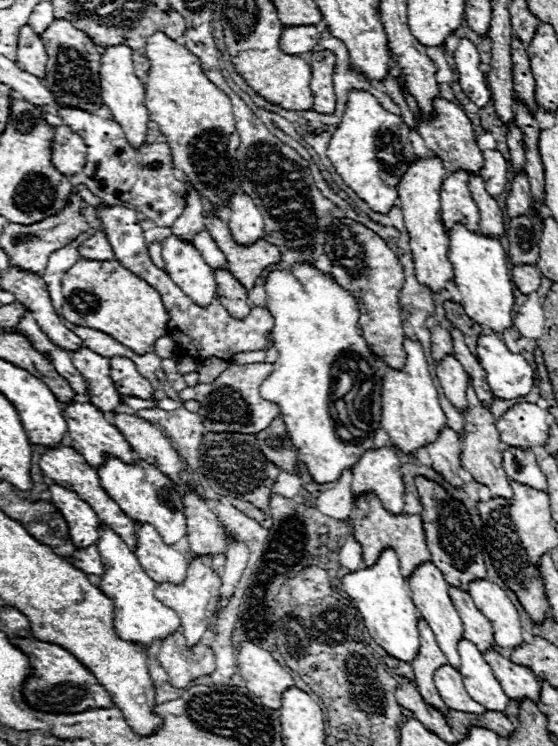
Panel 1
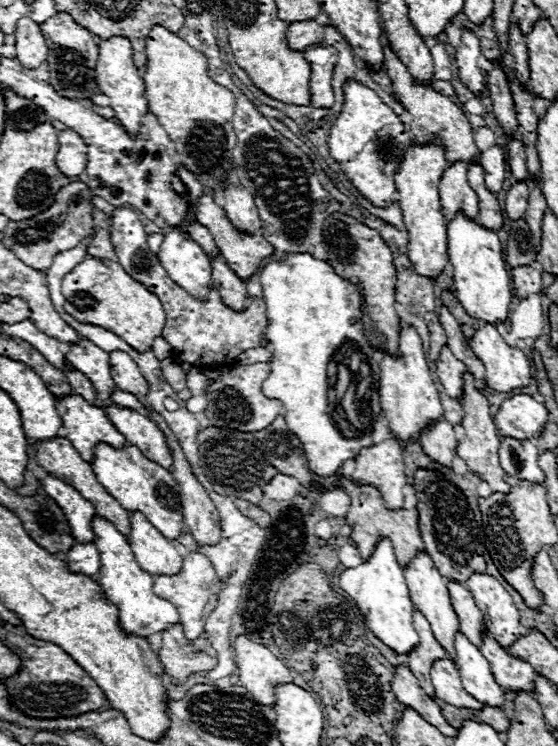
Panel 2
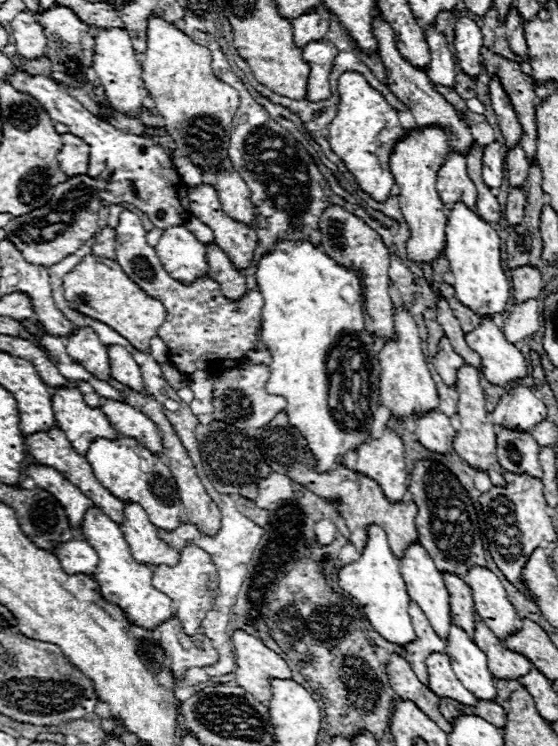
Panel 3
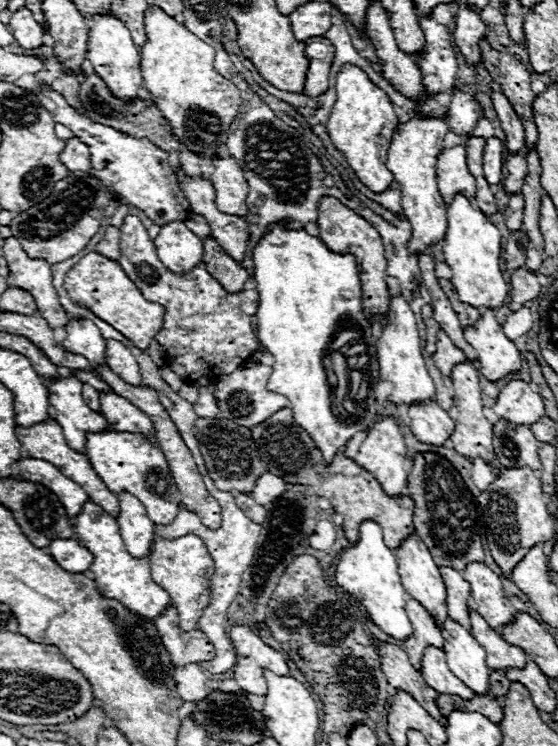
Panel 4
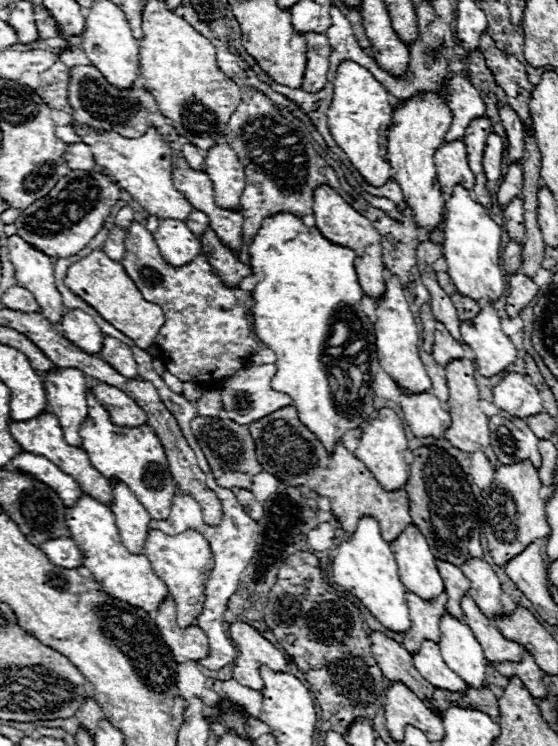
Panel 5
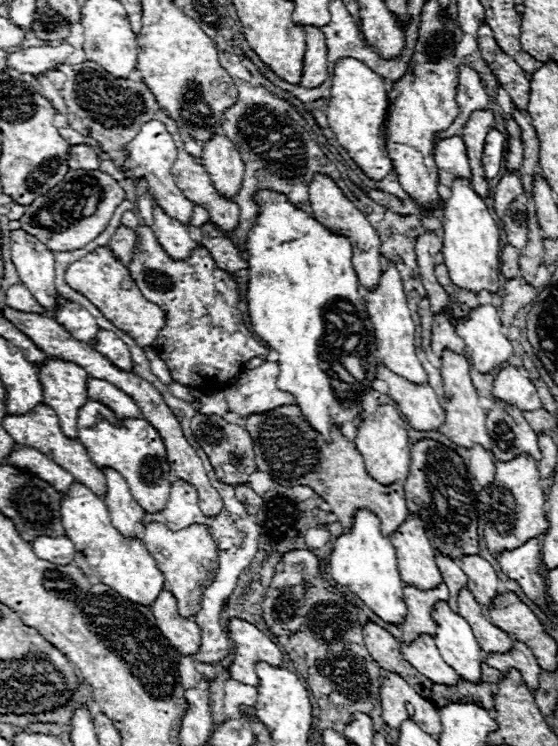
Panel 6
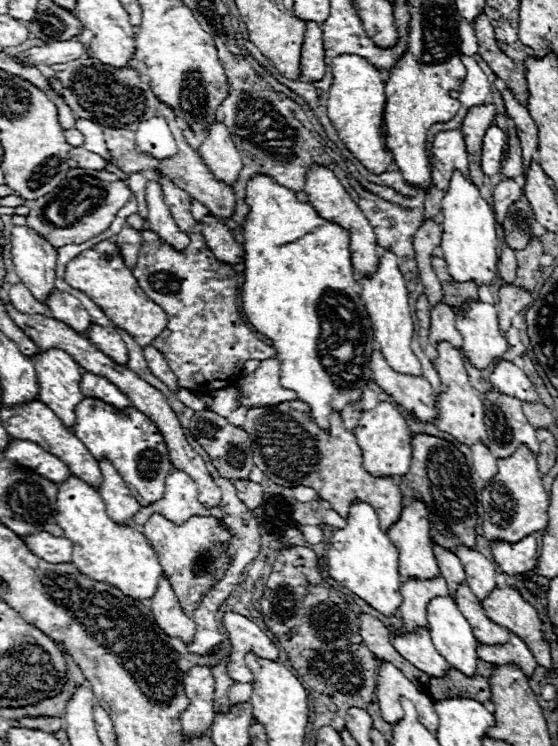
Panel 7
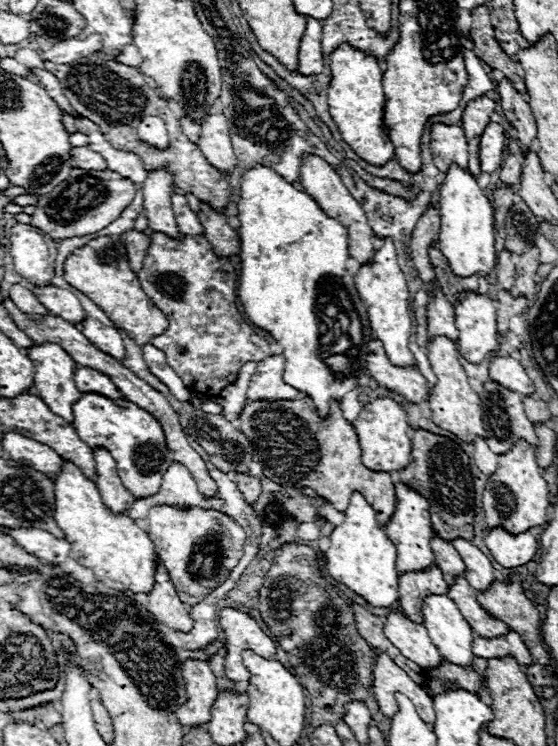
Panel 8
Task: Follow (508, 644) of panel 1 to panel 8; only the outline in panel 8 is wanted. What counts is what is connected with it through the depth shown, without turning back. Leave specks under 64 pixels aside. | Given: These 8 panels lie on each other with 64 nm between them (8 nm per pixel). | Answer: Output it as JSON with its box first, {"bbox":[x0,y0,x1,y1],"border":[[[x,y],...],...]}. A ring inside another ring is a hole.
{"bbox":[454,538,494,592],"border":[[[456,538],[454,542],[456,552],[462,556],[462,562],[466,564],[466,580],[468,584],[478,590],[478,592],[486,592],[486,588],[490,588],[490,584],[494,582],[494,566],[492,562],[468,540]]]}

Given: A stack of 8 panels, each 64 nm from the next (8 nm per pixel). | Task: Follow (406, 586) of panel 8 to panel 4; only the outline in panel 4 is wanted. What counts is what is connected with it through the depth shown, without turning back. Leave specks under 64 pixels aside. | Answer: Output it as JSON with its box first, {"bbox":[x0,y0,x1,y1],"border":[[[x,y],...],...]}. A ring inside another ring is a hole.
{"bbox":[404,598,442,672],"border":[[[408,598],[406,612],[410,616],[414,634],[404,642],[404,650],[410,656],[410,662],[414,664],[414,668],[420,672],[420,660],[424,656],[424,650],[430,644],[434,644],[436,648],[442,648],[442,634],[440,634],[438,626],[434,624],[432,616],[424,610],[422,604],[418,604],[418,600]]]}

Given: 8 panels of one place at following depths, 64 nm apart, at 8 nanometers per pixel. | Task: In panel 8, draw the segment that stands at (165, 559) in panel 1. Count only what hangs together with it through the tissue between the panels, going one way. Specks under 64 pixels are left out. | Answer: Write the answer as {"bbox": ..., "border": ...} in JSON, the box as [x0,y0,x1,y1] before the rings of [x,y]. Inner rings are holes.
{"bbox":[94,448,136,512],"border":[[[98,448],[94,450],[94,460],[98,472],[96,484],[102,492],[104,504],[110,508],[110,512],[126,512],[136,502],[136,498],[124,488],[112,456],[104,448]]]}

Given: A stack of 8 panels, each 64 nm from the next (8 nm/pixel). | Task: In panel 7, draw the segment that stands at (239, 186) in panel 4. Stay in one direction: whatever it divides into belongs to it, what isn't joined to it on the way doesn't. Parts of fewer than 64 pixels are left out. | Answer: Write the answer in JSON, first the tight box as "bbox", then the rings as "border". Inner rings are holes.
{"bbox":[200,122,242,184],"border":[[[214,122],[208,132],[206,140],[200,144],[200,156],[206,160],[206,166],[218,180],[224,184],[234,184],[242,170],[242,160],[238,156],[238,150],[222,122]]]}

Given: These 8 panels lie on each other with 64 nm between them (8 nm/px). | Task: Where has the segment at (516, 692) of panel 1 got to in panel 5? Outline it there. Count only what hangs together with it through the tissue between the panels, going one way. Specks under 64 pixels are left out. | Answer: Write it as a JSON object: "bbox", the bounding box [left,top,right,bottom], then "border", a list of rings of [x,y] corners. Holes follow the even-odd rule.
{"bbox":[462,596,522,662],"border":[[[464,596],[462,598],[462,610],[464,610],[464,620],[470,624],[470,630],[474,636],[478,636],[478,642],[482,644],[484,656],[488,662],[510,662],[510,660],[522,660],[522,646],[516,642],[506,640],[494,624],[478,610],[472,598]]]}

